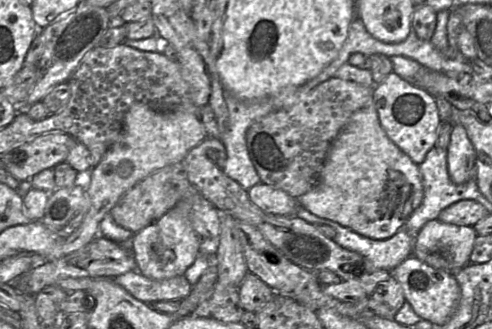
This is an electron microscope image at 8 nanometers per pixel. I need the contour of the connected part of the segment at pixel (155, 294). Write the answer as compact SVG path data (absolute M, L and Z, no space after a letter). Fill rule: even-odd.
M139 271L125 273L114 280L134 298L147 304L158 301L182 301L190 294L192 286L185 275L154 280L142 275Z

